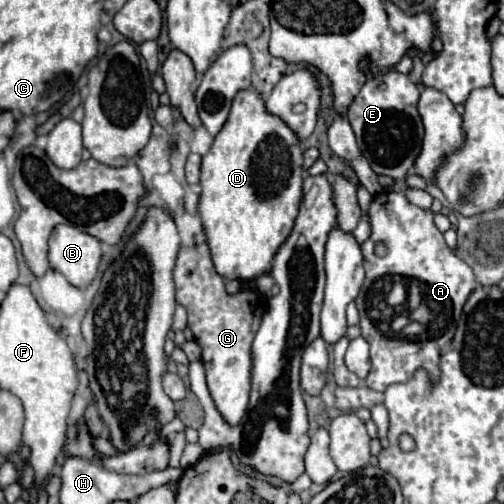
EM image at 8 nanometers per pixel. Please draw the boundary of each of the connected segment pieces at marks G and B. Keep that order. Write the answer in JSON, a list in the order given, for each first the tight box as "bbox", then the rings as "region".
[{"bbox":[174,245,266,425],"region":[[[194,245],[192,249],[182,249],[174,267],[174,283],[176,283],[176,301],[188,311],[188,329],[194,335],[194,341],[202,347],[202,363],[206,367],[206,381],[210,395],[216,403],[216,409],[224,417],[228,425],[238,425],[246,413],[248,395],[250,395],[250,345],[258,325],[262,321],[262,313],[266,311],[266,297],[256,295],[254,291],[238,291],[236,295],[228,295],[224,289],[224,279],[214,271],[208,245]]]},{"bbox":[48,225,102,287],"region":[[[58,225],[50,235],[48,261],[74,287],[88,287],[96,277],[102,257],[102,243],[76,225]]]}]

